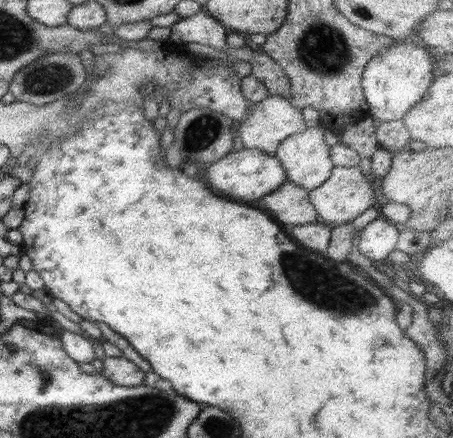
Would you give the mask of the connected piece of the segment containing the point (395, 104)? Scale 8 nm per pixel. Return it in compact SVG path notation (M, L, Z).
M415 40L412 43L396 41L394 46L385 47L385 50L370 58L361 77L362 93L368 106L367 114L379 123L401 120L403 114L419 102L431 86L433 65L434 56L417 46Z

